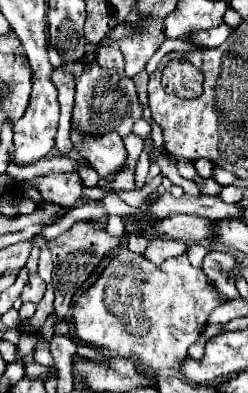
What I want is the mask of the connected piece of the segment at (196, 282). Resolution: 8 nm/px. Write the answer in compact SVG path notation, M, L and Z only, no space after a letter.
M128 248L116 254L102 270L98 280L74 302L72 320L74 336L86 344L102 350L112 350L118 356L138 356L146 366L160 374L182 374L182 364L188 358L188 346L194 344L206 330L210 312L220 306L220 292L206 280L200 268L194 268L186 254L168 258L168 262L156 266L146 256L134 254Z

